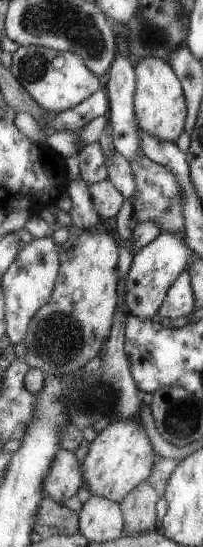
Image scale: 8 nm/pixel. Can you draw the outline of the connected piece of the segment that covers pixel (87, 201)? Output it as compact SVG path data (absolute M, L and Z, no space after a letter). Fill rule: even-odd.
M81 175L75 180L69 180L67 192L72 201L72 210L70 211L72 224L78 228L92 228L101 223L100 214L96 211L94 198L90 194L92 184L86 182Z

